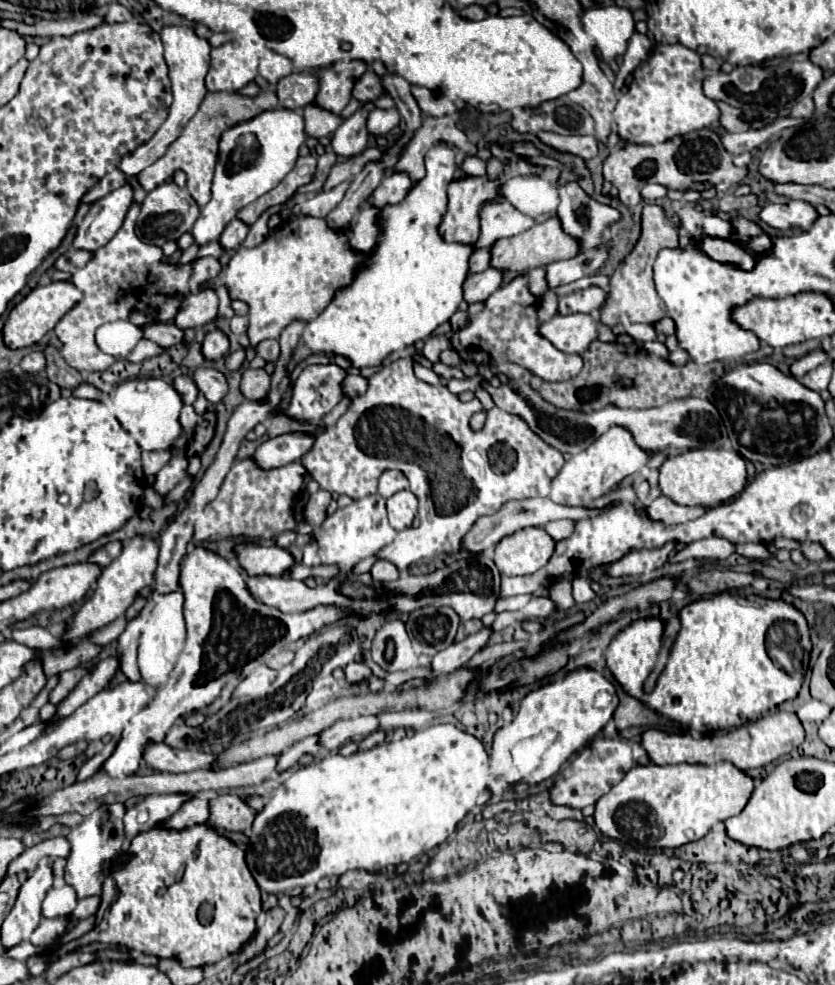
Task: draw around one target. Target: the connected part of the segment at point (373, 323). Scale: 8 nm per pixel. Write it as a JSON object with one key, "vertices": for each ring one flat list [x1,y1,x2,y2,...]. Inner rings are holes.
{"vertices":[[434,146,426,154,426,176,416,182,412,188,412,200,410,204,400,202,396,206,386,206,384,210,376,210,368,203,361,206,358,218,352,222,352,234,350,234,350,246,360,252,370,252,370,260,364,264,356,274,356,282,344,290,338,290,330,306,304,328,304,342,306,346,318,354,342,354,352,360,356,368,366,366,378,366,390,352,402,350,406,346,412,346,416,340,428,338,440,324,448,322,450,316,458,310,462,298,462,282,468,274,468,258,474,252,472,246,460,246,460,244,446,244,438,234,438,224,446,210,446,186,454,178,456,166,456,154,448,146],[374,218,384,218,384,224,378,226]]}

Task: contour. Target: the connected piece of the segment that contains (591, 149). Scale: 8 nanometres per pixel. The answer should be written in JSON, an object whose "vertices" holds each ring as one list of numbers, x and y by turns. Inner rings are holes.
{"vertices":[[540,132,538,138,542,142,546,142,548,146,560,150,560,152,570,152,576,156,582,156,584,160,590,160,598,154,598,136,590,134,590,136,560,136,554,132]]}

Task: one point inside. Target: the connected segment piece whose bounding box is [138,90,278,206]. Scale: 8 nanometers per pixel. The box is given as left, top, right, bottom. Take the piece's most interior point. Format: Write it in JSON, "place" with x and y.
{"place":[194,151]}

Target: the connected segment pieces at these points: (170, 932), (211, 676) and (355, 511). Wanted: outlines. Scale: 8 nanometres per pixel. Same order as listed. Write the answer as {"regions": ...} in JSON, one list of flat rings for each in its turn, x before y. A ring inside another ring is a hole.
{"regions":[[[208,822,190,826,188,830,170,830,156,826,132,838,128,862,114,860,108,876,110,888,104,890,98,908,98,918,104,920,106,930,90,930,76,944,94,940,122,944,130,950,140,950,158,958,176,958,182,966,207,966,242,948,256,930,256,918,262,912,260,888,246,864,246,852,230,838,218,834]],[[198,546,192,554,184,558,180,572,180,588,186,598,184,618,188,638,184,644,184,652,178,656,178,668,170,672,168,680,152,698,152,702,134,718,130,718,130,722,124,726,116,750,102,764,104,772,124,770,126,774,136,774,148,748,148,742,164,742,166,732,180,718,180,714,190,714,198,708,204,708,220,696,222,688,228,684,224,668,230,668,232,678,236,670,240,670,244,664,258,658,260,654,274,654,276,648,280,648,280,642,296,642,304,636,310,636,312,632,318,632,328,624,334,624,338,618,344,616,344,612,336,610,334,606,316,606,312,610,306,610,304,614,282,614,272,606,260,604,250,594,242,570,202,546],[202,650,206,650,206,654],[206,682,210,684,206,686],[188,684,200,684,198,702,196,686,190,688]],[[380,494,354,500,346,508,338,508,322,522,322,526,314,530,316,534,312,536,312,542,308,542,308,546,304,548,304,564,334,564,340,574,348,574,360,560,378,554,386,544,396,538,396,530,390,526,387,519,386,500]]]}

